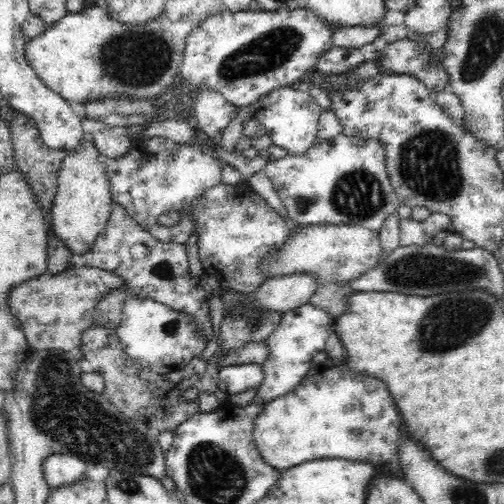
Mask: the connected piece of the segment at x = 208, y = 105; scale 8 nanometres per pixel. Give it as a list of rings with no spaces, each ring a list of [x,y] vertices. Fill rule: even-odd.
[[[203,91],[196,99],[195,129],[204,140],[207,138],[219,146],[222,133],[238,111],[238,107],[230,104],[220,92]]]

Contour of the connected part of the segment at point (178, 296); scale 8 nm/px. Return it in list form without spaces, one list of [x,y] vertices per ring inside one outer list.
[[[112,202],[112,212],[106,226],[96,238],[88,254],[79,256],[78,263],[86,267],[107,269],[119,274],[127,282],[125,297],[151,297],[164,305],[191,314],[199,328],[206,333],[207,341],[212,336],[212,323],[209,316],[209,301],[212,294],[203,292],[199,280],[191,277],[185,244],[172,241],[158,241],[151,232],[138,226],[138,223],[123,207]]]

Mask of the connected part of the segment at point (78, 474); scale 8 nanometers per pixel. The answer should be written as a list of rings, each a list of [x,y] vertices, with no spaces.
[[[59,454],[48,456],[43,464],[44,476],[51,488],[70,487],[79,483],[86,475],[86,461],[74,455]]]

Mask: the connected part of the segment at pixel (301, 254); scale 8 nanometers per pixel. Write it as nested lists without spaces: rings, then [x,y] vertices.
[[[349,224],[300,225],[289,233],[289,237],[276,250],[270,250],[258,262],[258,270],[263,280],[297,274],[311,275],[317,287],[309,298],[310,304],[336,318],[350,308],[350,298],[355,293],[352,282],[381,261],[382,242],[378,232]]]

